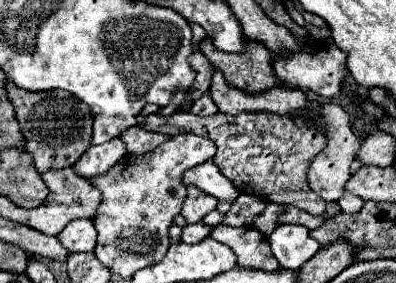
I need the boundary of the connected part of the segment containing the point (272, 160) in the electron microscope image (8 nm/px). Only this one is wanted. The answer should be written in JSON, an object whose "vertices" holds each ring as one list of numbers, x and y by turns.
{"vertices":[[306,110,288,116,278,116,272,112,240,112,236,116,220,112,214,116,176,112,164,118,150,114,148,122,142,126,146,130,172,136,192,132,210,138,218,148,214,162,218,164,220,172,238,188,238,192,254,194,276,204,292,204,312,216,326,214,326,202,322,202,322,198,306,184,308,162,312,162,312,158,326,148,326,136,318,130,314,118,310,118]]}

